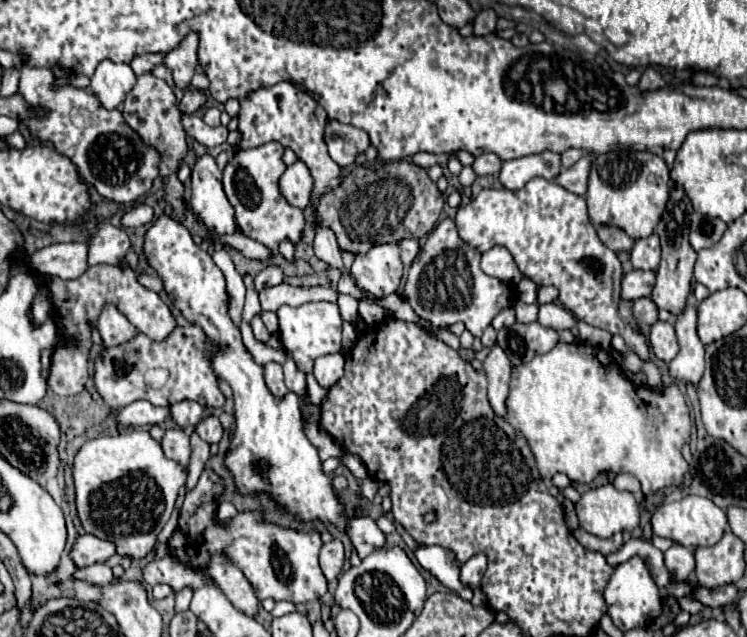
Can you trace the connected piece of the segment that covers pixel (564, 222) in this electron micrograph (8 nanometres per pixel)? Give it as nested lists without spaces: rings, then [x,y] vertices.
[[[534,178],[522,190],[482,190],[470,204],[460,206],[454,220],[458,236],[464,242],[478,252],[486,252],[498,244],[506,246],[522,274],[538,286],[556,286],[560,292],[558,300],[578,320],[620,332],[628,350],[638,354],[644,362],[650,360],[646,338],[634,328],[638,322],[632,316],[632,300],[620,296],[622,264],[616,252],[600,242],[588,218],[584,198],[568,192],[556,182]]]

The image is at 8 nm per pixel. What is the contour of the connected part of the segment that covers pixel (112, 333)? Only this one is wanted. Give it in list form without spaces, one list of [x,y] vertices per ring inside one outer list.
[[[108,304],[100,318],[98,318],[98,330],[100,330],[100,336],[104,340],[104,346],[110,348],[110,346],[118,346],[122,342],[130,342],[130,338],[136,336],[136,328],[128,322],[128,318],[124,314],[120,314],[116,310],[116,306]]]

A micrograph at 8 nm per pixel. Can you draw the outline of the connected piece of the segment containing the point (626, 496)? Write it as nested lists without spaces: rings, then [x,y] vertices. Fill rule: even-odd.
[[[612,484],[588,490],[576,504],[580,528],[598,538],[612,538],[616,532],[632,532],[640,524],[640,510],[634,494],[620,492]]]

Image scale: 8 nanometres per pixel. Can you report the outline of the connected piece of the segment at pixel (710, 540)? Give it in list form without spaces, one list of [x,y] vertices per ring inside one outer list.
[[[686,496],[678,502],[666,502],[652,516],[652,528],[656,536],[670,538],[682,546],[692,546],[692,548],[714,546],[722,538],[726,524],[728,524],[726,512],[714,506],[714,502],[710,502],[708,498],[698,498],[698,496]]]

